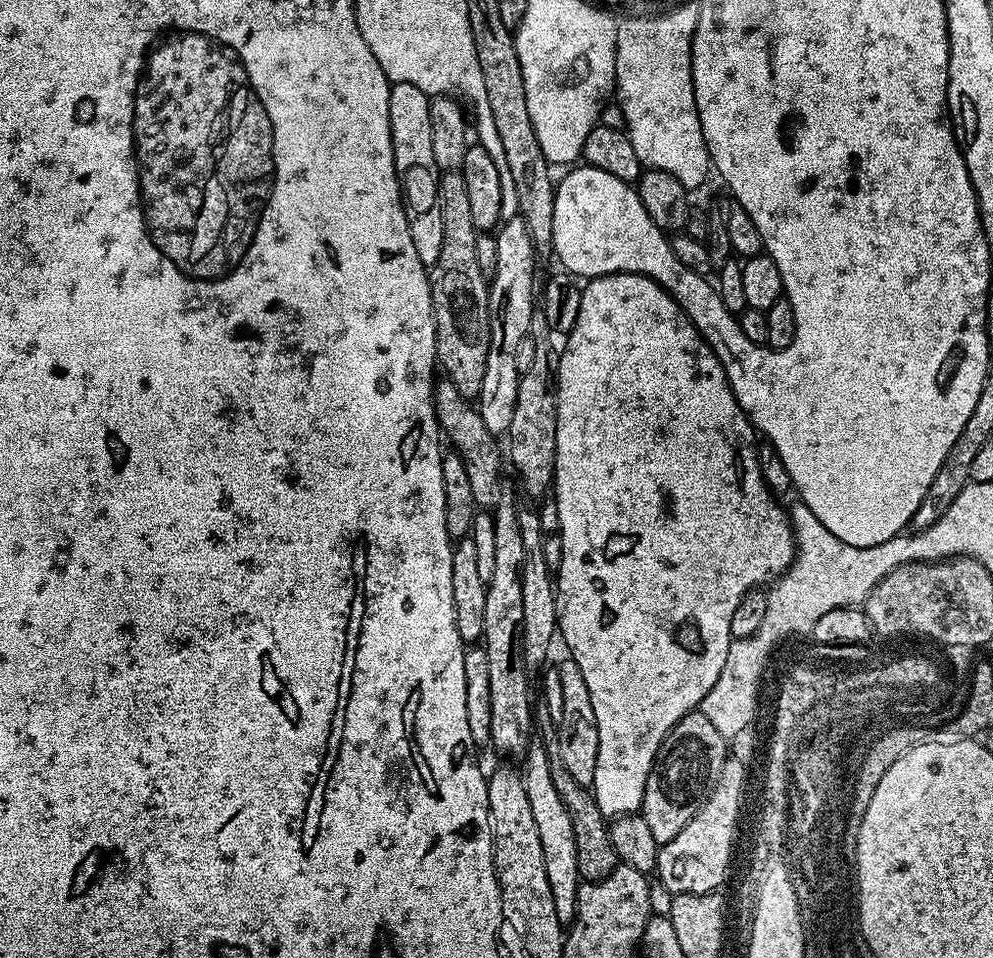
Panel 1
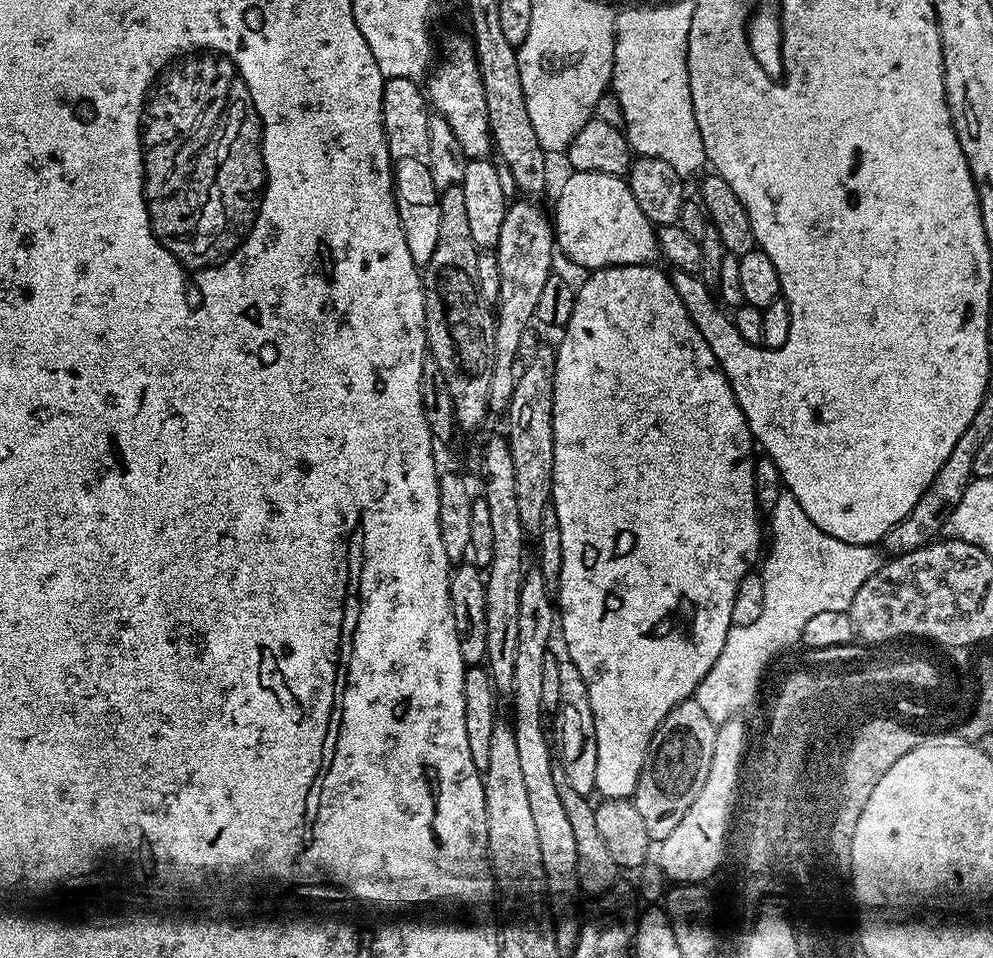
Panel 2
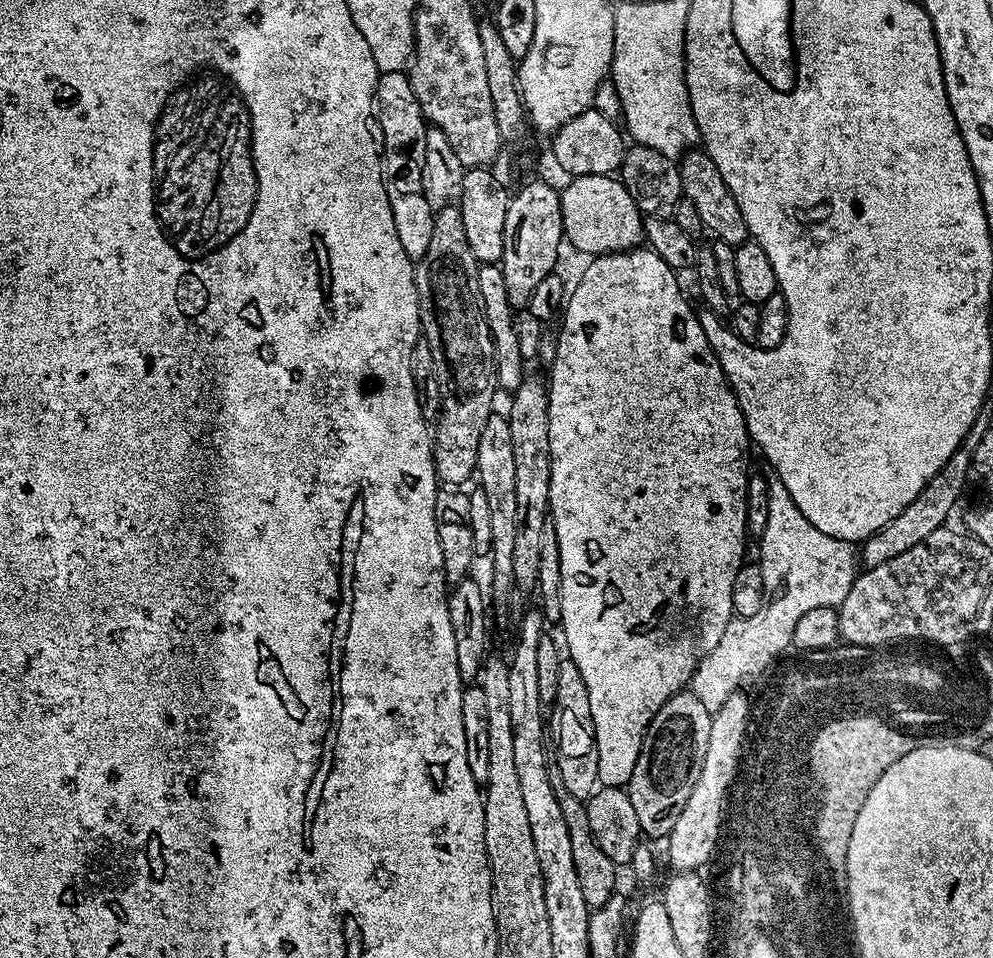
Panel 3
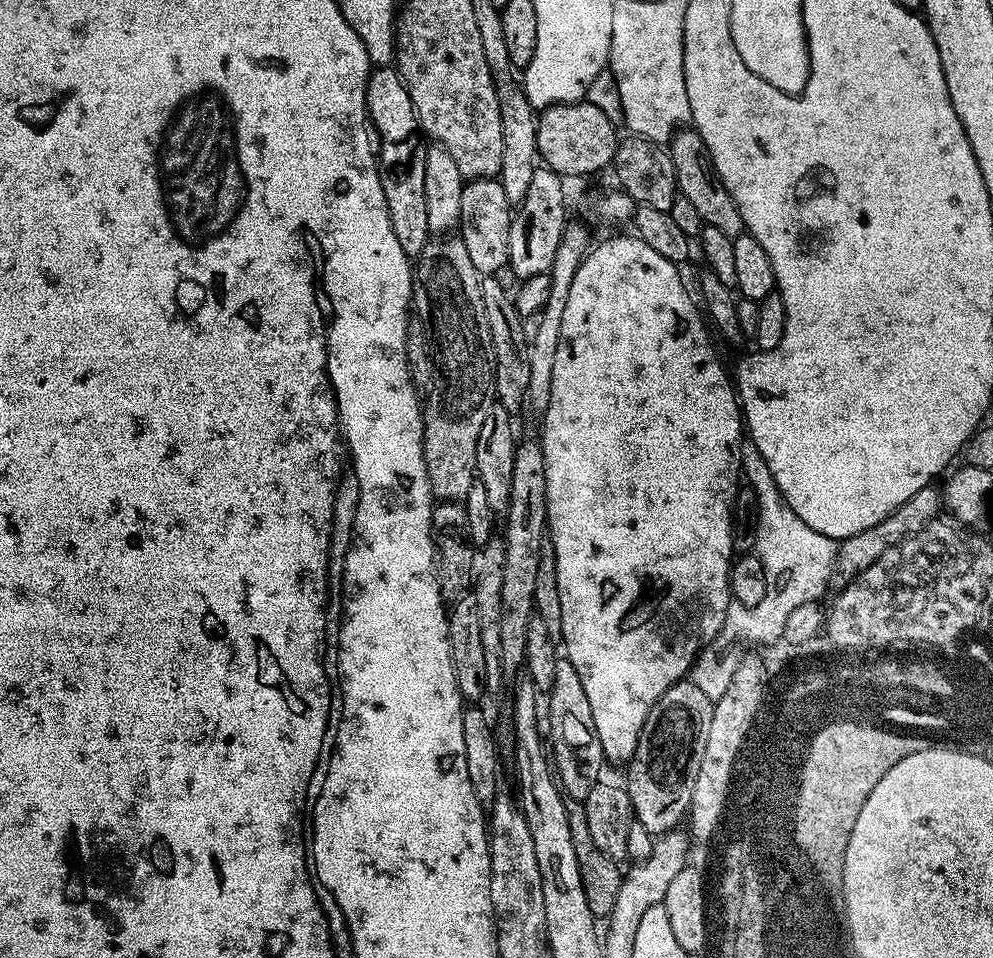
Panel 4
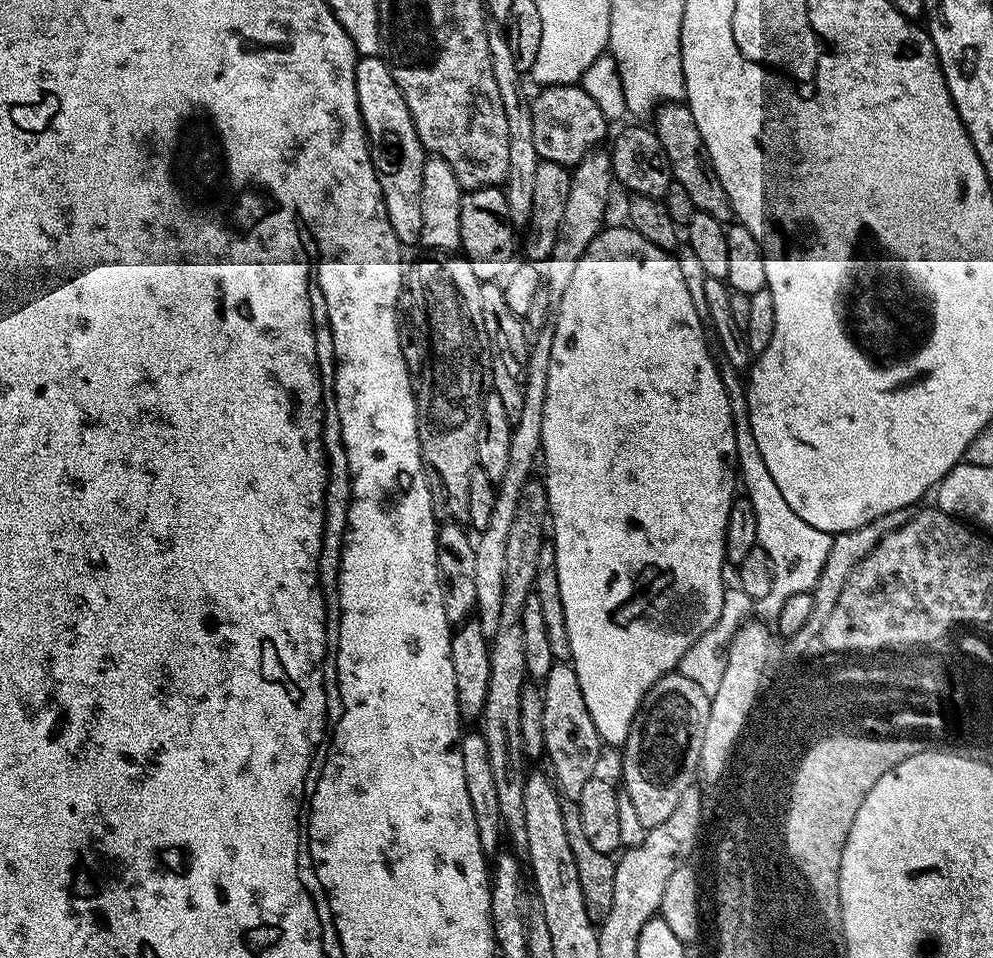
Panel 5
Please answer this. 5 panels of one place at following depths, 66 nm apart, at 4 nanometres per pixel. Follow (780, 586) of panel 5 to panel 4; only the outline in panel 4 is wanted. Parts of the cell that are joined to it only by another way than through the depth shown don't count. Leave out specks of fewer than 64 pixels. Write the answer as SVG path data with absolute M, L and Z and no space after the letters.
M745 443L742 458L744 459L743 479L756 491L756 497L760 503L761 529L788 528L788 537L784 540L784 557L781 558L776 572L774 568L774 583L769 587L766 598L762 598L762 602L758 602L758 606L742 606L735 602L729 604L722 630L697 654L696 660L692 664L690 669L692 684L698 686L698 690L702 690L702 694L706 694L706 698L710 698L713 702L722 698L722 694L726 694L726 686L730 686L730 678L734 676L734 670L738 670L738 662L751 649L748 647L751 644L772 644L775 640L779 641L786 630L786 618L790 618L790 613L797 606L806 606L806 602L823 601L823 596L828 592L828 583L830 585L833 583L836 574L837 541L832 540L826 534L818 534L818 530L810 530L810 526L806 526L806 522L802 522L802 518L798 518L798 514L794 514L794 510L778 490L778 482L774 482L774 474L770 474L770 466L766 466L766 458L762 458L762 454L758 454L758 450L752 443Z

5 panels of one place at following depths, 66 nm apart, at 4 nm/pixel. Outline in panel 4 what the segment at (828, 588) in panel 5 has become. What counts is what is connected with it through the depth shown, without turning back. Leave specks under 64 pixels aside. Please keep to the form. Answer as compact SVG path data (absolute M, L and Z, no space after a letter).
M935 483L926 485L922 490L918 490L918 494L906 498L906 502L902 502L902 506L898 506L898 510L894 510L886 518L882 518L882 522L878 522L878 526L870 526L870 530L862 530L862 534L854 534L848 540L843 541L839 545L836 554L836 574L834 577L837 585L843 586L849 580L856 579L861 572L865 572L870 566L874 566L874 562L878 562L878 558L882 558L882 554L886 554L886 550L890 550L892 546L898 546L898 542L902 542L906 538L910 538L914 534L918 534L918 530L922 530L927 524L932 523L945 511L944 493Z

